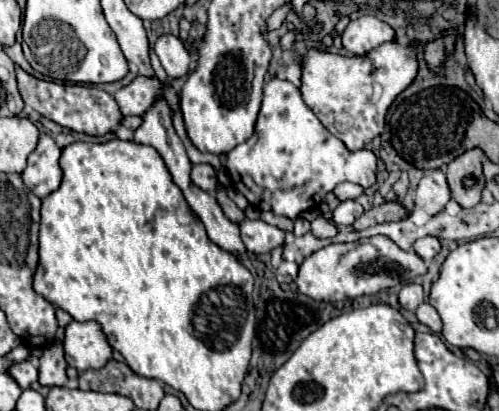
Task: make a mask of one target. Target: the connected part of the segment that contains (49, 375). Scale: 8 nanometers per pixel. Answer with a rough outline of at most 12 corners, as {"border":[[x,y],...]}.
{"border":[[55,341],[39,359],[39,385],[67,383],[63,345]]}

